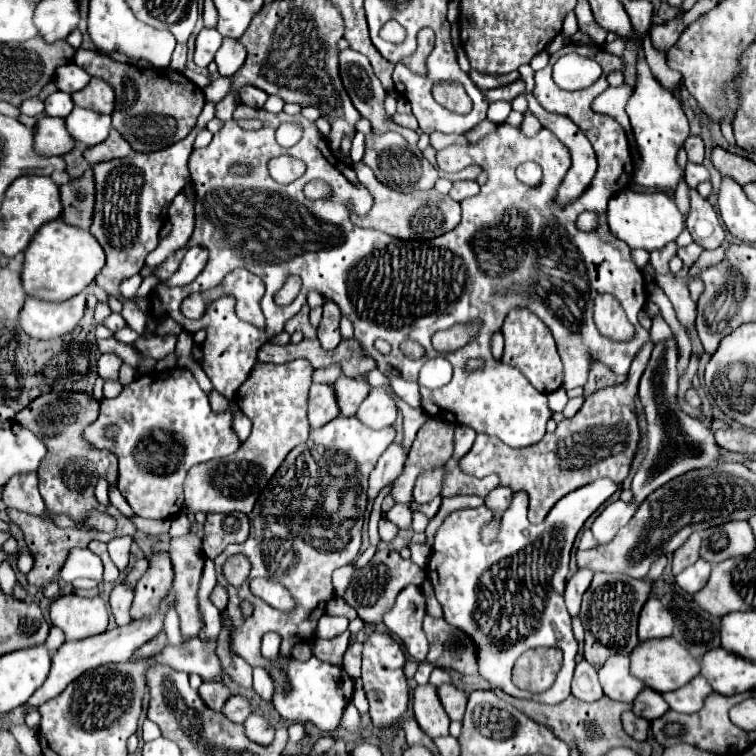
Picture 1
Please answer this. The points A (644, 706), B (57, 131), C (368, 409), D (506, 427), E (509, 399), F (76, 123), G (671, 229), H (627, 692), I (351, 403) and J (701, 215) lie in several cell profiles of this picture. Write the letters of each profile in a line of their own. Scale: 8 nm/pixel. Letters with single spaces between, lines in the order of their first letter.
A
B
C
D E
F
G
H
I
J

